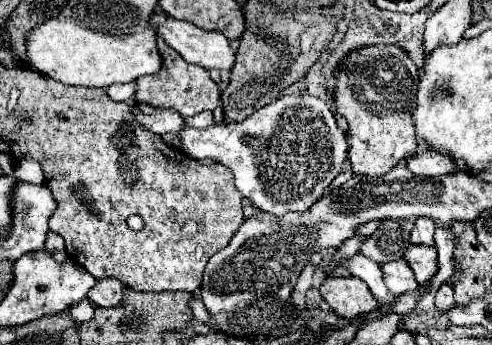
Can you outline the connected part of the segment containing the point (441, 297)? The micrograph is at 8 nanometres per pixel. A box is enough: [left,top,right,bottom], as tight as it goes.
[435,284,457,312]

